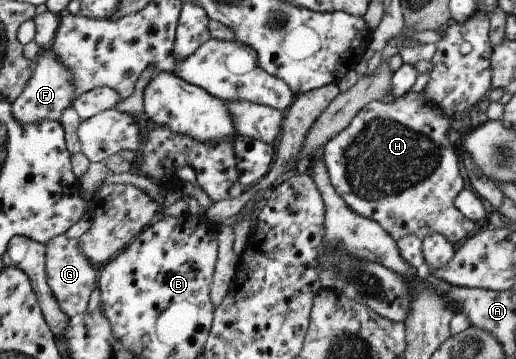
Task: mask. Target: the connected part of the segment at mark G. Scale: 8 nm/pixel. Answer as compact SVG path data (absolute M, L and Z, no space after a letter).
M59 234L53 236L51 240L47 240L44 247L47 286L57 301L61 312L70 320L75 319L85 312L87 299L97 286L97 280L95 280L97 268L93 264L89 264L89 260L83 256L83 252L79 250L77 238L69 239L66 238L65 234Z

